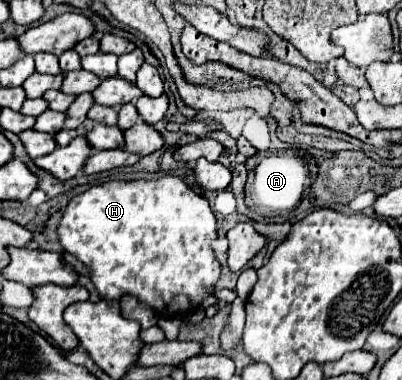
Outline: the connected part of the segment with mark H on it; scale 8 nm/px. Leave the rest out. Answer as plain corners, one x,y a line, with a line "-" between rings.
164,176
160,180
112,180
94,186
68,204
58,236
66,252
74,254
92,270
92,282
104,300
120,300
124,294
134,294
140,302
148,302
160,316
186,316
194,304
212,294
220,278
220,264
214,258
212,242
216,240
216,218
208,200
196,194
178,176

